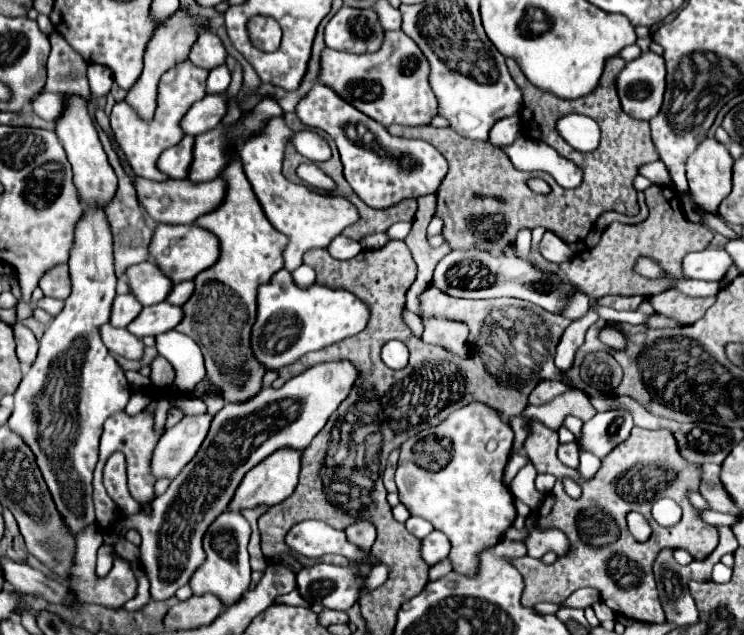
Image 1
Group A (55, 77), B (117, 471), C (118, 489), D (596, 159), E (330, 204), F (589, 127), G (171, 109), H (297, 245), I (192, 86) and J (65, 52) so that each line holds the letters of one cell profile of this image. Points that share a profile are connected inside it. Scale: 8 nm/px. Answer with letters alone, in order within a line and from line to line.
A J
B C
D
E H
F
G I

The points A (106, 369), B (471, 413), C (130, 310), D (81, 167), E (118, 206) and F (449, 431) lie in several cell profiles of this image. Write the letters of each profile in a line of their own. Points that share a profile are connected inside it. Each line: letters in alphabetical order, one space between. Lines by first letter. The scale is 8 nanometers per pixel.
A
B F
C
D
E

